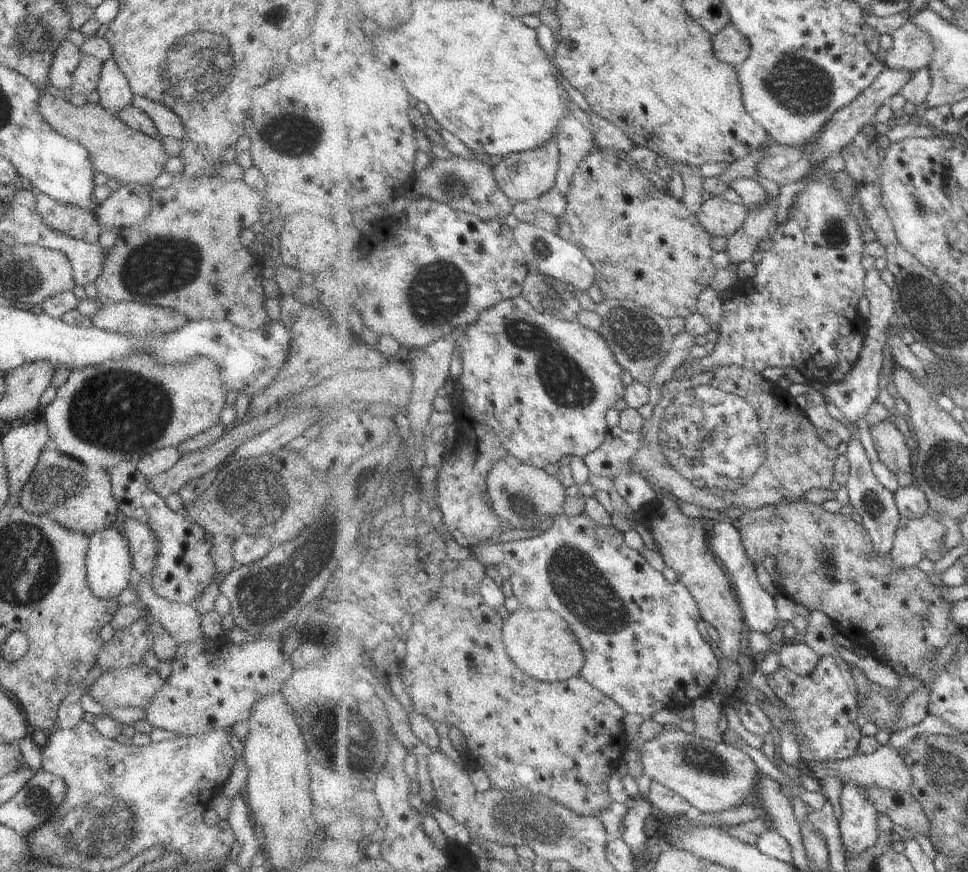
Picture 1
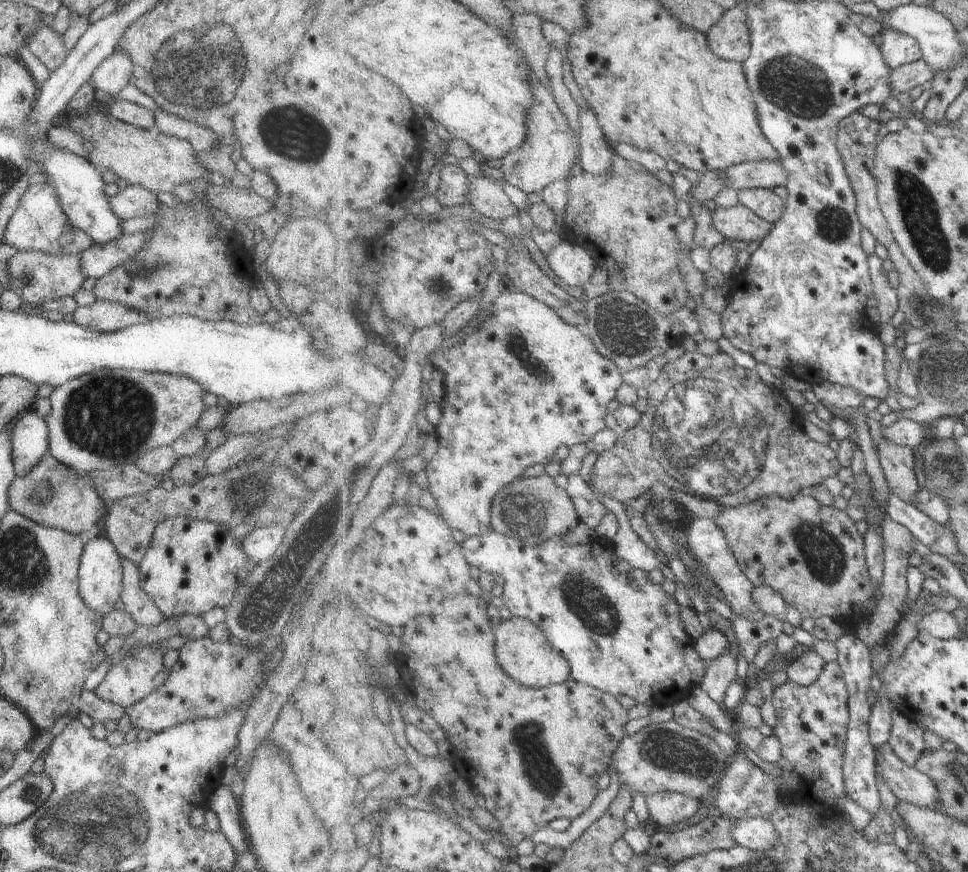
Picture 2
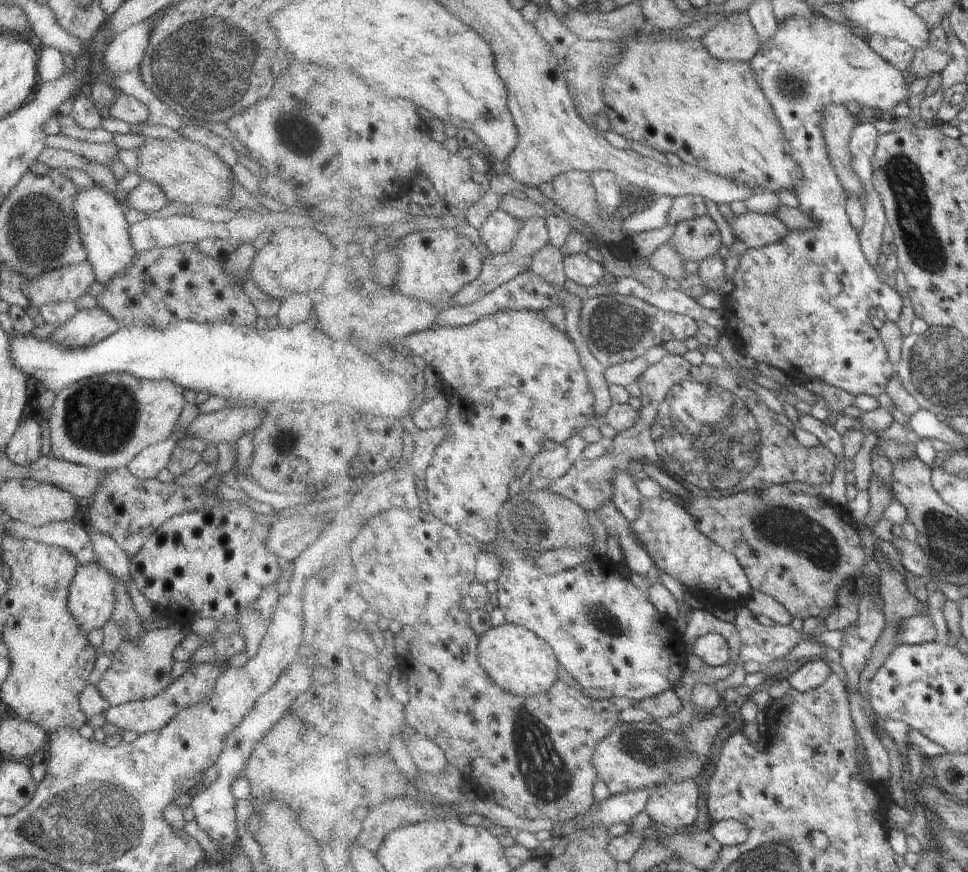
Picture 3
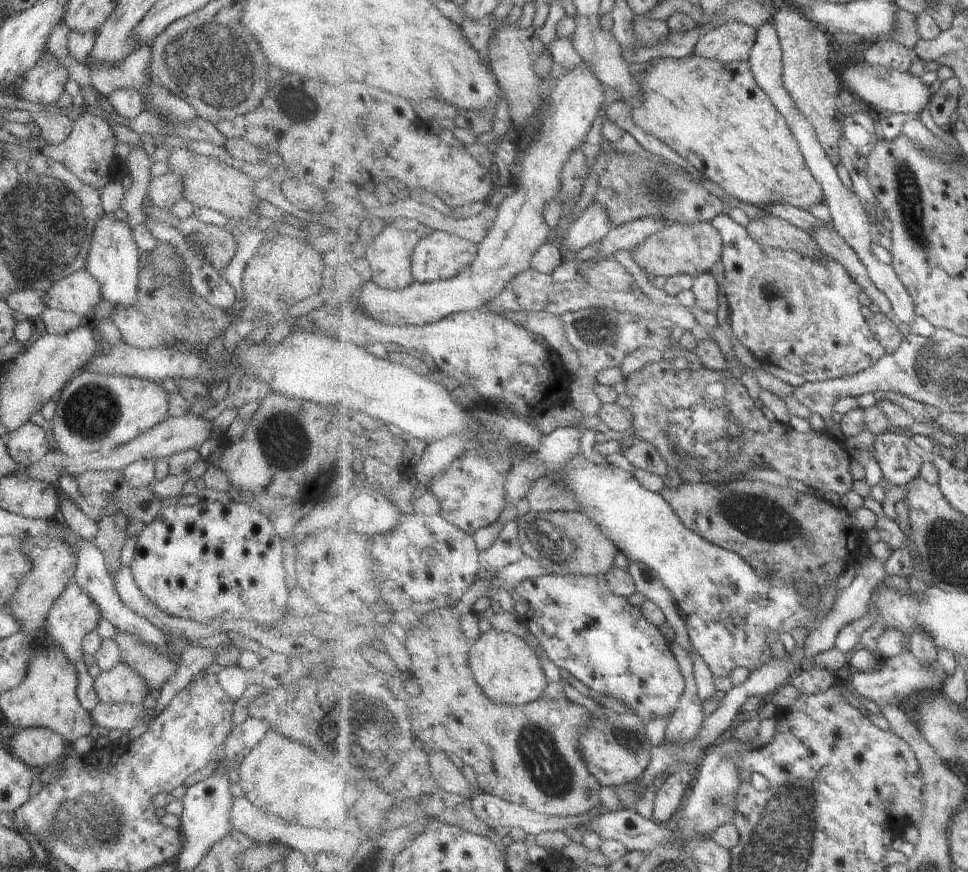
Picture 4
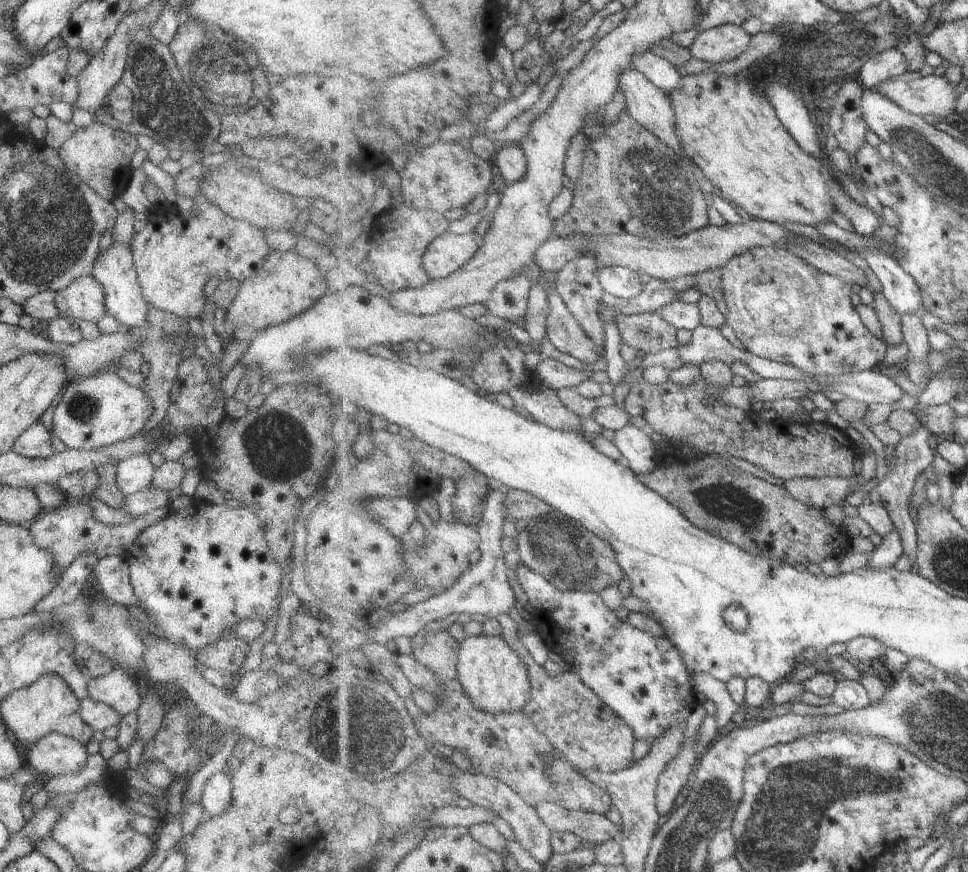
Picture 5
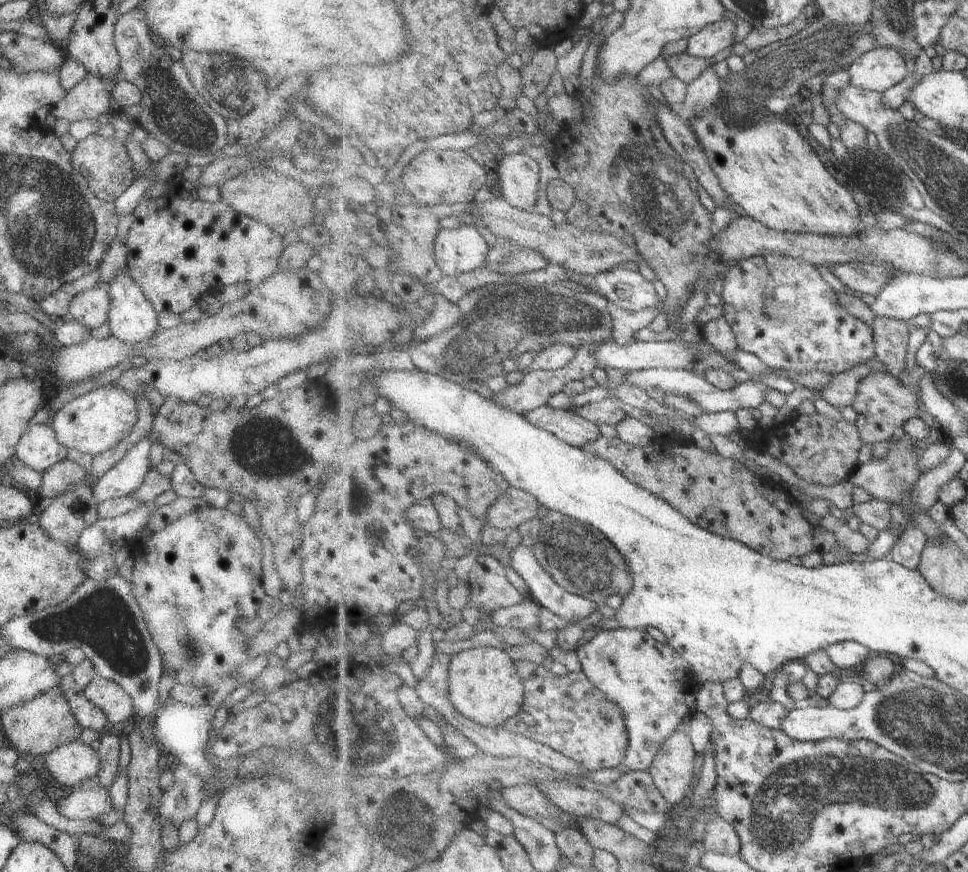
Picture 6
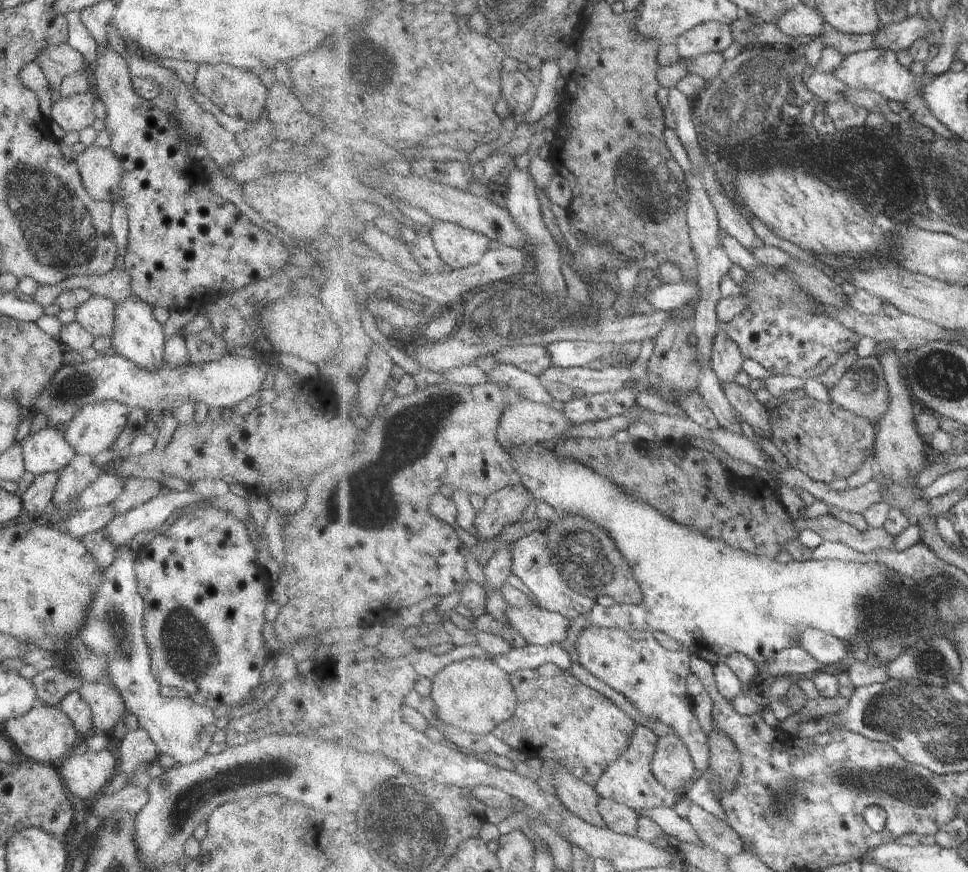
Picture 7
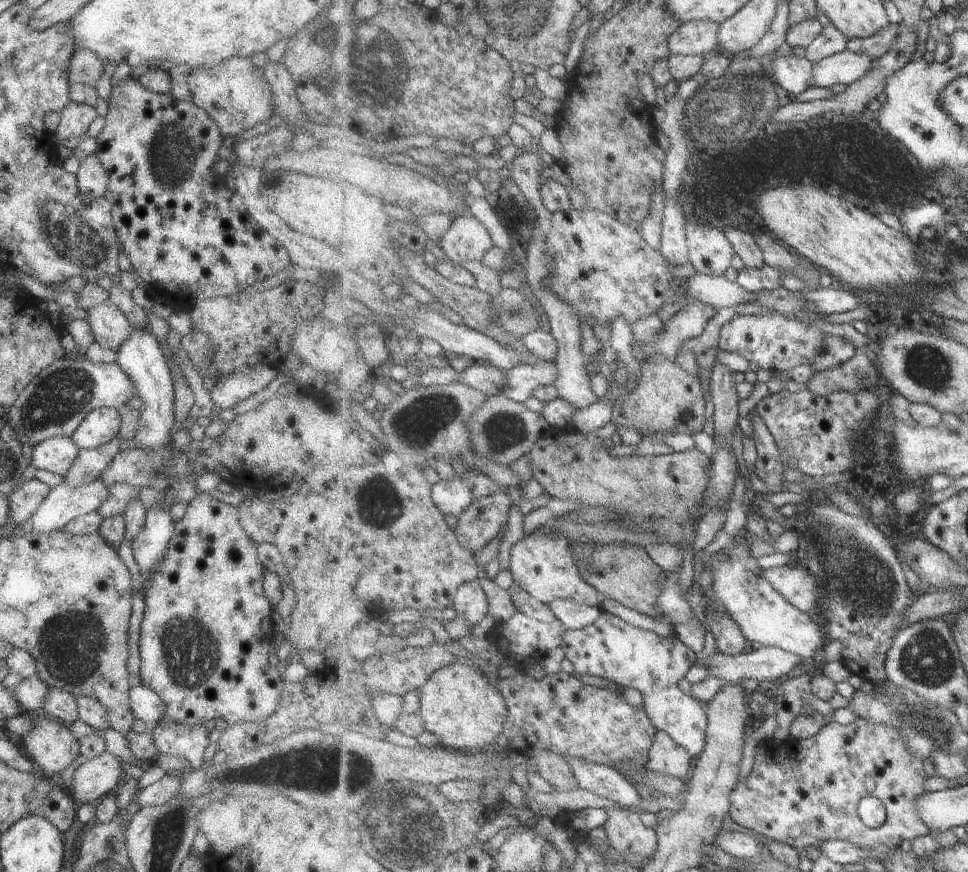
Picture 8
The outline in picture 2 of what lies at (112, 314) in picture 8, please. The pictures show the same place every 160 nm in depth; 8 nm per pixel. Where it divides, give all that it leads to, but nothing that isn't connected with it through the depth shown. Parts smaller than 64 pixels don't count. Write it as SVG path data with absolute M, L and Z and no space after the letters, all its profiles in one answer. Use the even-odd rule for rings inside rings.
M26 250L26 252L18 252L10 258L10 286L9 290L16 294L24 302L30 304L44 305L48 302L58 300L63 297L73 297L74 294L82 287L87 277L82 272L82 258L76 254L72 256L54 256L40 252L40 250Z

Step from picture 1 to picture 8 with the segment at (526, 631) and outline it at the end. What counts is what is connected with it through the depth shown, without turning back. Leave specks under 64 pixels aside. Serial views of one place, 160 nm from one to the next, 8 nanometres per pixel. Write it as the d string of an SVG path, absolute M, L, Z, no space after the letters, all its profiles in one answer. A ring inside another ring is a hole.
M456 663L440 669L421 691L420 714L427 730L436 734L441 744L460 752L466 748L486 748L499 742L509 720L510 709L507 698L495 682L474 665Z

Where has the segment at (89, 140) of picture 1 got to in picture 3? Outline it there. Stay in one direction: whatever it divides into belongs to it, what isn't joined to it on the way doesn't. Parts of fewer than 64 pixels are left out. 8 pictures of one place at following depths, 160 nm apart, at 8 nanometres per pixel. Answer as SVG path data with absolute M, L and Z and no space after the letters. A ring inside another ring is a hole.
M146 138L142 146L133 150L138 153L138 172L144 181L154 182L166 192L168 201L185 205L202 204L226 207L232 198L232 168L210 148L186 138L160 140Z

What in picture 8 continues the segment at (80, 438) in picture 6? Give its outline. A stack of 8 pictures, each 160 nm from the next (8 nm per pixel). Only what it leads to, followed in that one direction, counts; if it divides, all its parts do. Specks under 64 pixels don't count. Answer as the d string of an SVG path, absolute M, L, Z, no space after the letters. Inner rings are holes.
M100 407L91 410L78 428L71 434L76 446L81 449L93 449L110 442L119 434L121 414L112 407Z

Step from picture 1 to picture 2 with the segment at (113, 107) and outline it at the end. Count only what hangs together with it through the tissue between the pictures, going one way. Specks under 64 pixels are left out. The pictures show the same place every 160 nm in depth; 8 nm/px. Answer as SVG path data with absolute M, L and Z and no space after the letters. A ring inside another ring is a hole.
M118 50L96 68L90 82L94 88L116 99L119 92L130 83L132 74L131 57L124 50Z

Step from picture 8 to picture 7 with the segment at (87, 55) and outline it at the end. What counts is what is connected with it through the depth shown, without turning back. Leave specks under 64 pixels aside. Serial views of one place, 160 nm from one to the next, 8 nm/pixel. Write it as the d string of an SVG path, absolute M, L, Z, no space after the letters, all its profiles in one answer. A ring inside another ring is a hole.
M68 43L43 48L35 58L35 62L43 70L49 86L58 88L65 76L86 70L84 57Z

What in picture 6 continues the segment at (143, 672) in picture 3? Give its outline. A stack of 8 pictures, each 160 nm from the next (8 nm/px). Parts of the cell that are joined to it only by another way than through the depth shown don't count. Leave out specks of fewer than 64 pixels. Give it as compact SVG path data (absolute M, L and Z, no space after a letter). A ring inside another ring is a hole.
M97 676L83 693L106 713L108 728L118 722L134 720L132 697L117 682Z

